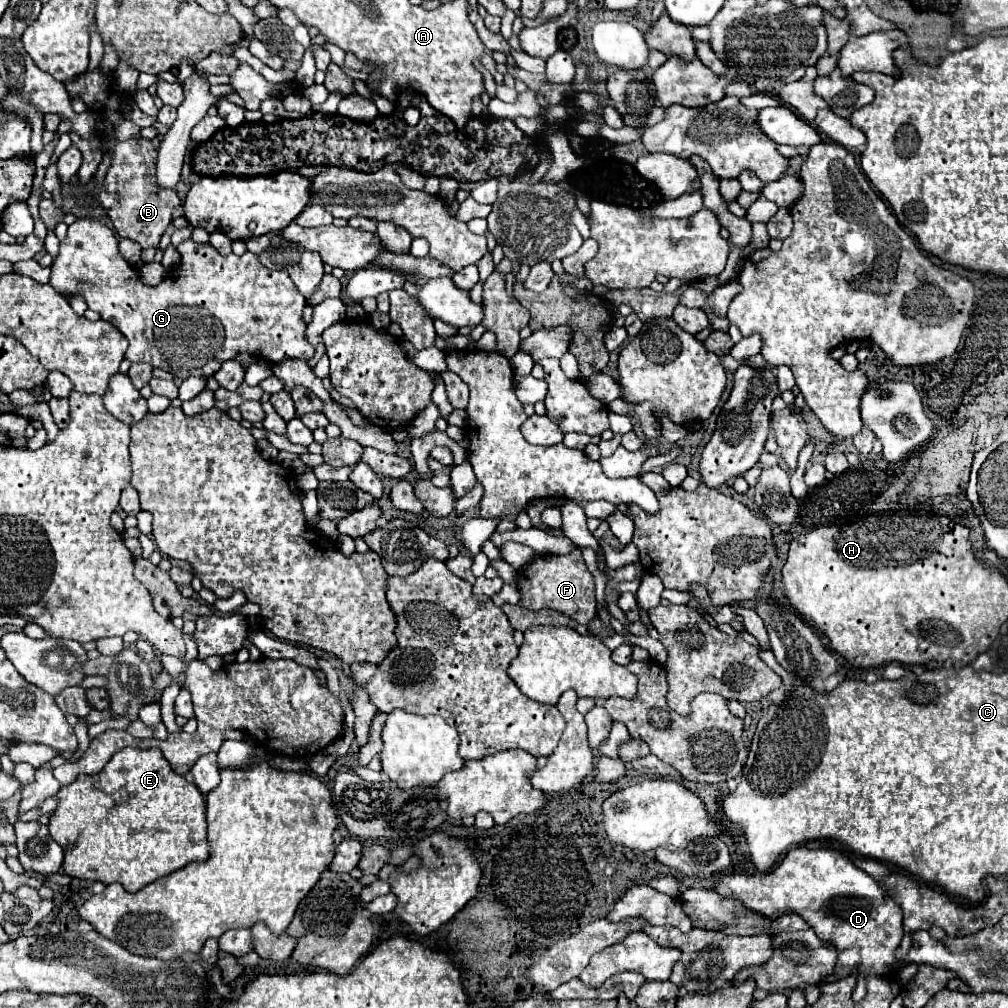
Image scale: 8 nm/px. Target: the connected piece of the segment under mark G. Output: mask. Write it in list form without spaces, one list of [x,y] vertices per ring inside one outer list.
[[[78,218],[74,224],[68,226],[68,234],[66,238],[60,242],[60,254],[58,258],[54,260],[52,264],[52,276],[50,276],[50,286],[60,292],[60,294],[78,294],[78,296],[84,296],[86,302],[88,302],[88,308],[90,310],[96,310],[102,314],[102,320],[106,322],[112,322],[114,326],[118,326],[118,330],[128,338],[130,346],[128,346],[128,352],[126,352],[126,358],[130,362],[150,362],[154,368],[162,368],[182,380],[186,380],[188,376],[212,376],[216,374],[216,370],[222,366],[222,362],[226,360],[234,360],[238,352],[248,352],[252,354],[254,358],[260,358],[260,360],[270,360],[270,362],[282,362],[286,358],[300,358],[304,362],[308,362],[312,356],[314,356],[314,346],[310,342],[306,342],[304,338],[304,330],[306,330],[306,324],[302,322],[302,310],[306,306],[306,298],[302,298],[302,294],[298,294],[298,288],[294,286],[294,282],[290,282],[290,276],[284,272],[284,270],[268,270],[266,266],[262,266],[256,258],[256,254],[252,252],[244,252],[242,256],[236,256],[236,254],[228,254],[228,256],[222,256],[218,254],[218,250],[214,250],[214,246],[210,244],[198,244],[190,240],[182,241],[178,247],[181,260],[179,266],[171,271],[170,276],[166,276],[162,280],[162,284],[158,286],[146,286],[140,282],[138,278],[138,272],[122,258],[122,254],[118,252],[118,240],[114,236],[114,232],[104,226],[102,222],[98,220],[92,220],[92,218]]]

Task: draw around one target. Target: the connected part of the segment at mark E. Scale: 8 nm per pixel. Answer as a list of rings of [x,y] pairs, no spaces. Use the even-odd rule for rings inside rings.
[[[124,748],[94,776],[78,776],[56,794],[58,806],[50,816],[48,830],[64,848],[62,868],[68,876],[80,880],[98,880],[104,884],[120,882],[128,892],[138,892],[146,884],[168,876],[190,862],[208,860],[206,842],[206,800],[186,776],[172,772],[160,748],[140,750]]]

